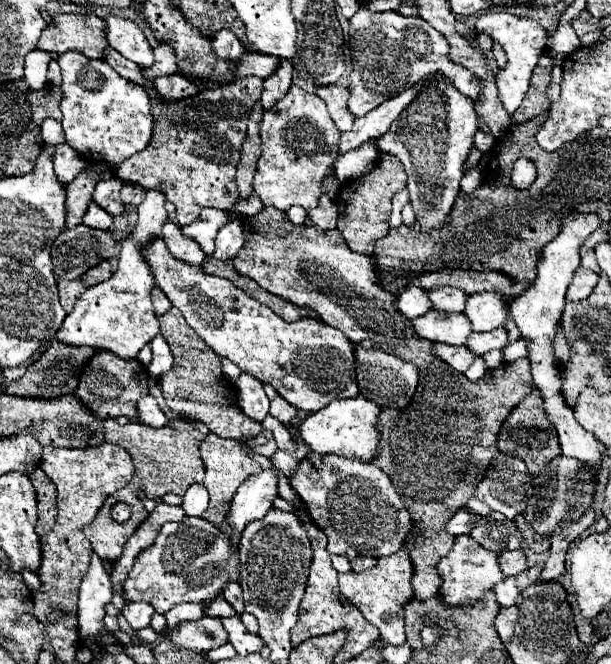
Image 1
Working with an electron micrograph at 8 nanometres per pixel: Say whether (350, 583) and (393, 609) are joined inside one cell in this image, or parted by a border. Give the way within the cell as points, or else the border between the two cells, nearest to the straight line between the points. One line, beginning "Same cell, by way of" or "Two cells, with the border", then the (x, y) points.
Same cell, by way of (363, 593)

